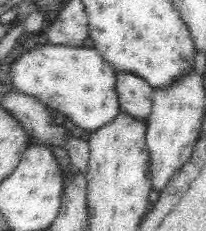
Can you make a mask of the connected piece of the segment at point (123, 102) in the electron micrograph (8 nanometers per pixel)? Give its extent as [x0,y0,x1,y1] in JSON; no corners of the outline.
[115,73,153,119]

